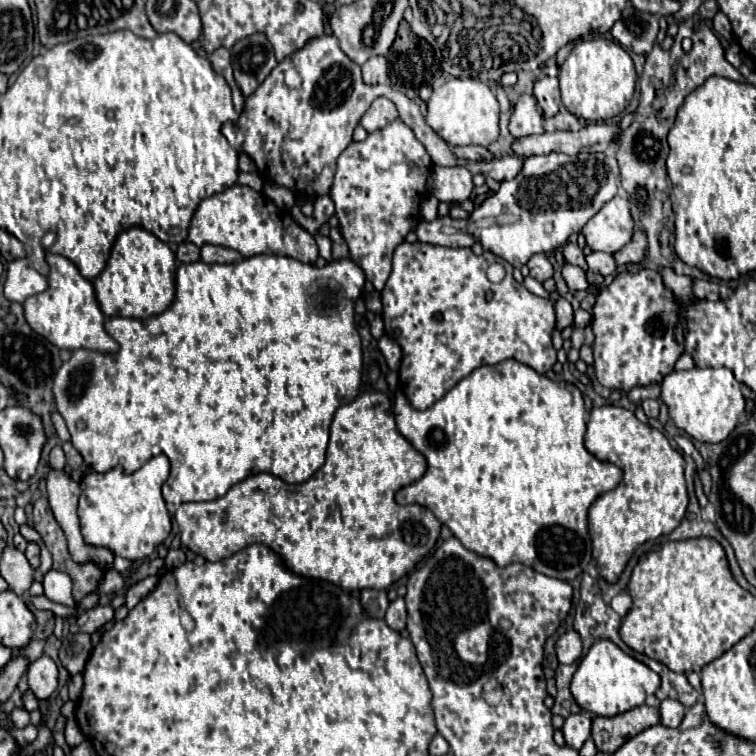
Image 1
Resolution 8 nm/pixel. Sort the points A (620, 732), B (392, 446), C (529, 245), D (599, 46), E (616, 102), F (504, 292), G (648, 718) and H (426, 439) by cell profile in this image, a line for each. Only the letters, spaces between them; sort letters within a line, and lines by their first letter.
A G
B
C
D E
F
H

